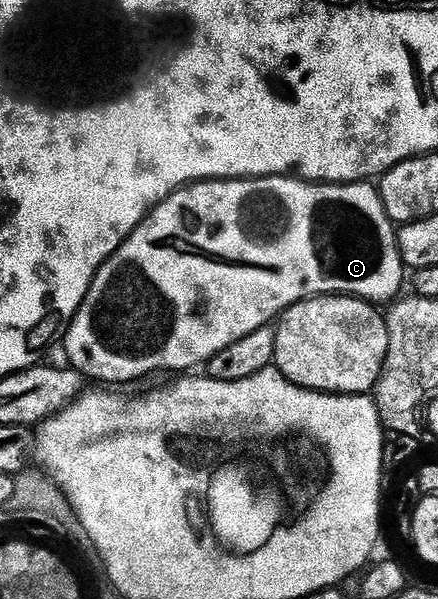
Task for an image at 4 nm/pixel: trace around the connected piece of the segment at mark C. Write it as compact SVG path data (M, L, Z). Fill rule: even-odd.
M262 176L259 178L217 178L214 180L202 180L199 182L189 183L187 186L177 188L173 196L168 196L162 201L158 207L153 208L149 212L147 218L140 223L137 228L128 235L128 241L121 246L116 253L98 270L98 274L94 278L94 282L90 286L90 290L86 294L86 298L82 302L82 306L77 310L76 317L72 319L71 324L67 325L66 333L68 337L64 340L64 348L68 351L67 363L75 368L81 376L92 380L105 380L105 385L120 386L116 384L128 384L131 380L140 380L143 376L148 376L151 372L176 372L172 374L184 374L189 370L196 370L199 366L207 365L210 358L214 358L214 354L218 354L222 350L226 350L226 346L238 343L242 338L255 334L255 332L265 326L271 325L291 304L297 304L300 300L307 300L309 296L327 296L329 294L339 294L342 296L358 296L362 300L369 302L381 302L380 300L388 300L392 302L401 295L400 287L406 284L406 265L404 259L400 257L400 242L398 239L397 225L386 214L384 203L380 197L379 191L371 183L357 182L354 184L318 184L309 182L299 178L287 176Z

